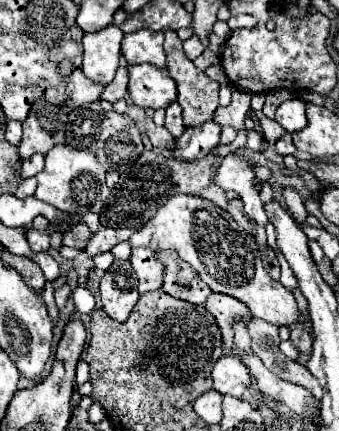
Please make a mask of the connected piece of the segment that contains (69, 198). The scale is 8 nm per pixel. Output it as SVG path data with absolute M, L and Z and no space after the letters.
M60 144L54 146L46 154L46 166L40 174L36 174L38 188L36 188L36 198L64 210L70 214L86 214L86 212L102 212L110 190L104 182L106 172L98 164L96 156L92 156L88 150L76 150L72 146Z

